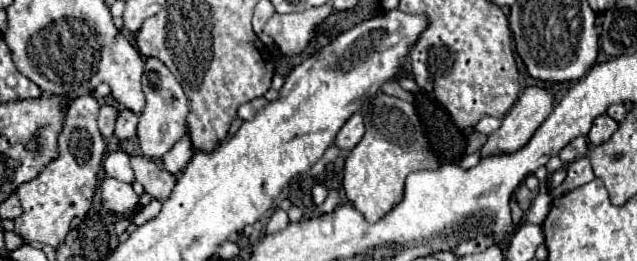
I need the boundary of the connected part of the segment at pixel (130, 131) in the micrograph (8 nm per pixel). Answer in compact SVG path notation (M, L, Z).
M120 109L118 119L116 119L116 131L114 135L122 139L134 139L136 137L136 127L138 127L138 115L134 115L130 109Z

